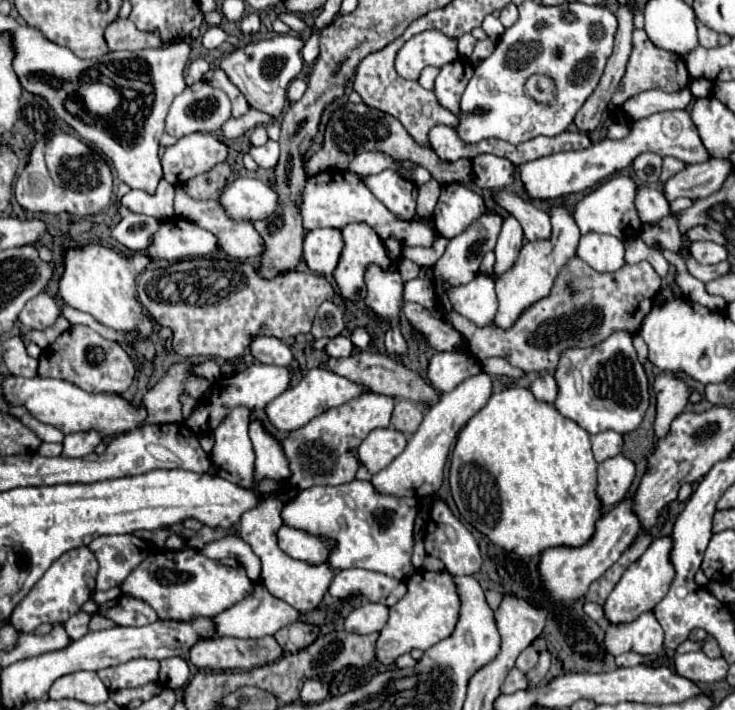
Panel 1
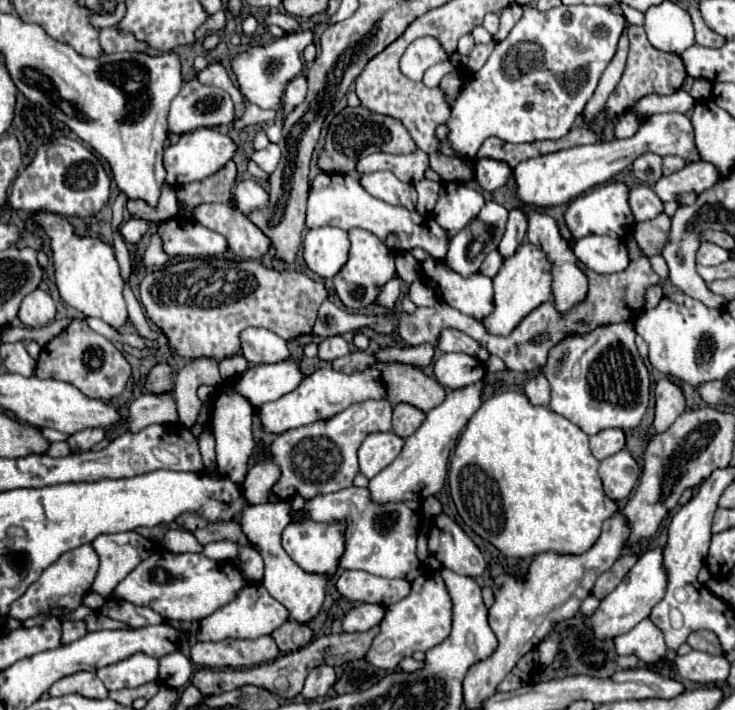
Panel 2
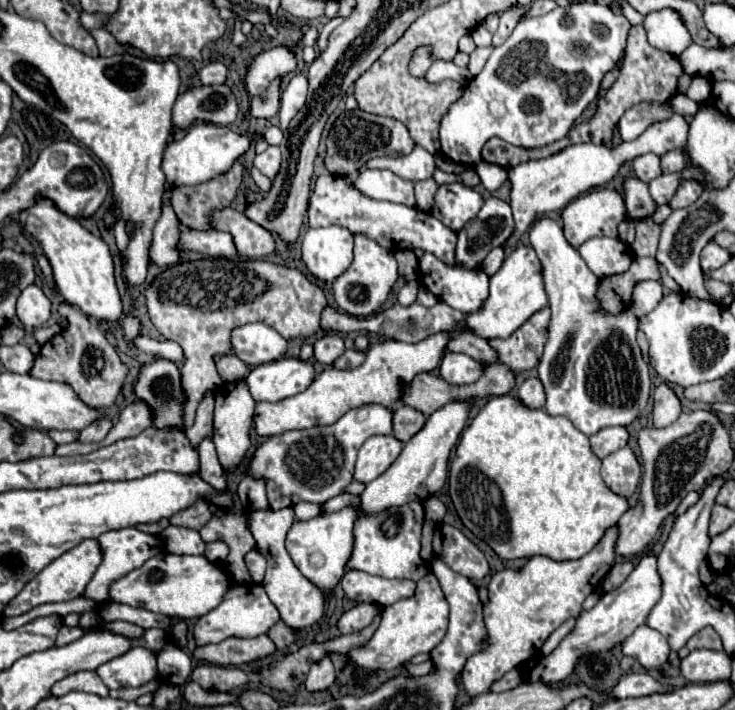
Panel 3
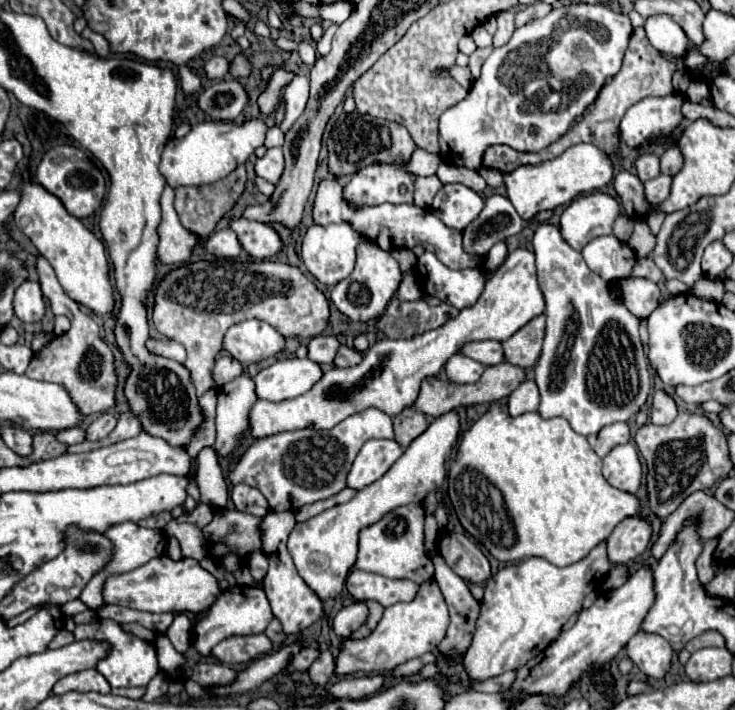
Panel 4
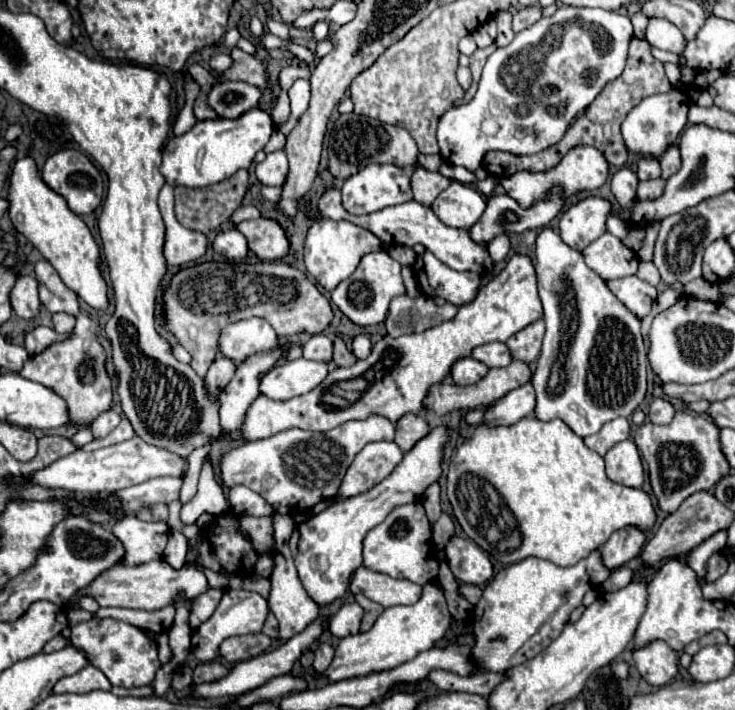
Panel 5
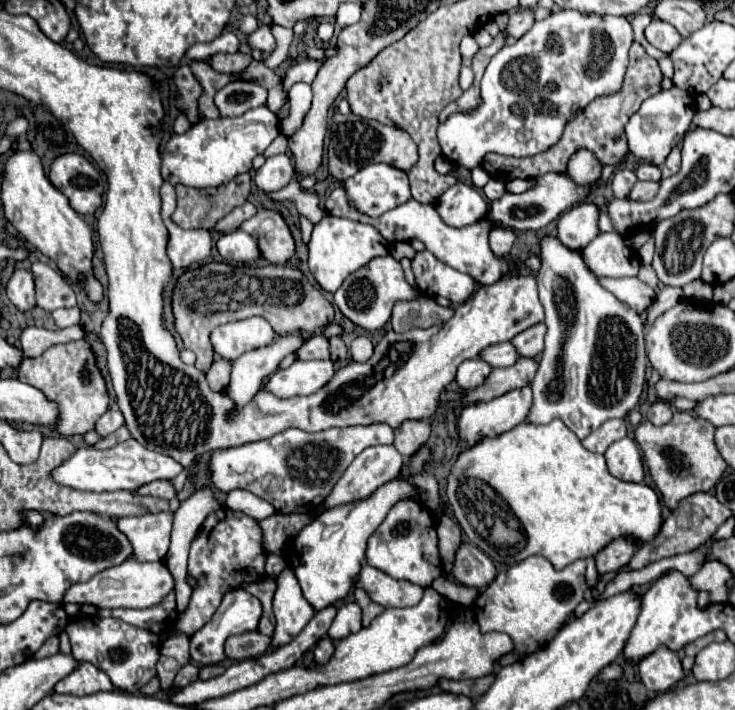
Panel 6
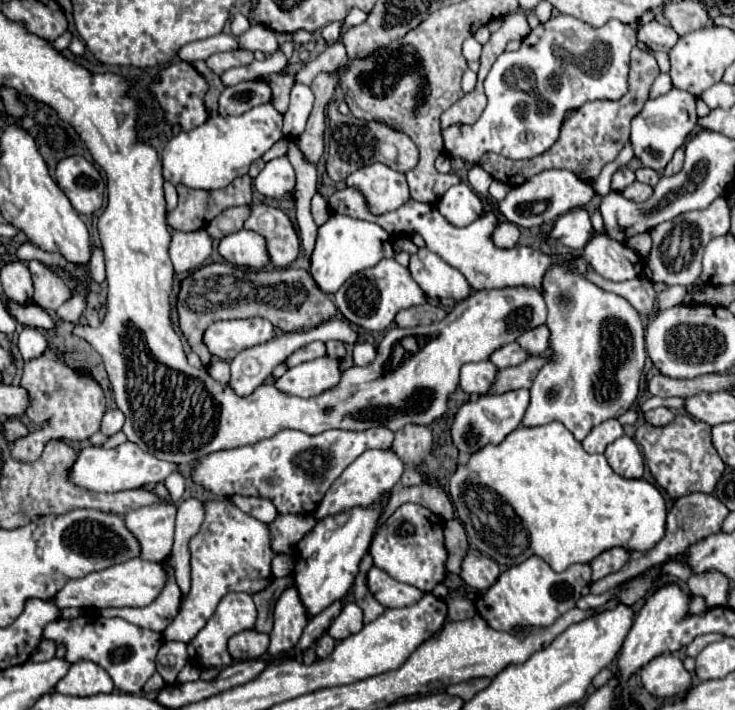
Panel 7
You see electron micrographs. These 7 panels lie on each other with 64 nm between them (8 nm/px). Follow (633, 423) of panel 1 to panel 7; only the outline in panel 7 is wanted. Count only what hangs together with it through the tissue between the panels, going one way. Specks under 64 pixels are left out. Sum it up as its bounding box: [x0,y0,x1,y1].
[522,264,646,440]

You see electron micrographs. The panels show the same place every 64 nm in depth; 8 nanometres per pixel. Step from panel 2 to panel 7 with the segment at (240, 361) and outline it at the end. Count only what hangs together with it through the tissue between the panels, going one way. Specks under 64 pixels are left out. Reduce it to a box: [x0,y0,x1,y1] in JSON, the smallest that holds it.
[208,358,230,384]

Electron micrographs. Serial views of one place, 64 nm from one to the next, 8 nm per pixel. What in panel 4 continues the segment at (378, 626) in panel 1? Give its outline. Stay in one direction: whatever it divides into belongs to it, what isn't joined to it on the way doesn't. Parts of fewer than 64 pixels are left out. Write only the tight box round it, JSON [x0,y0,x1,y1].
[334,602,368,638]

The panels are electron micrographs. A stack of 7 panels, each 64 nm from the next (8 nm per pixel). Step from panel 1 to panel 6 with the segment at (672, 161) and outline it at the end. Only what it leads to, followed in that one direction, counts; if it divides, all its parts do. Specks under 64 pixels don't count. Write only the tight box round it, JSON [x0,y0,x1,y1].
[660,146,680,178]

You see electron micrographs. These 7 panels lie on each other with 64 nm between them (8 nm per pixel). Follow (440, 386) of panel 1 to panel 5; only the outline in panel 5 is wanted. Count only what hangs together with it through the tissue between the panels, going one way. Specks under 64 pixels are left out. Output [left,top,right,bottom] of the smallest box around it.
[450,356,488,386]

